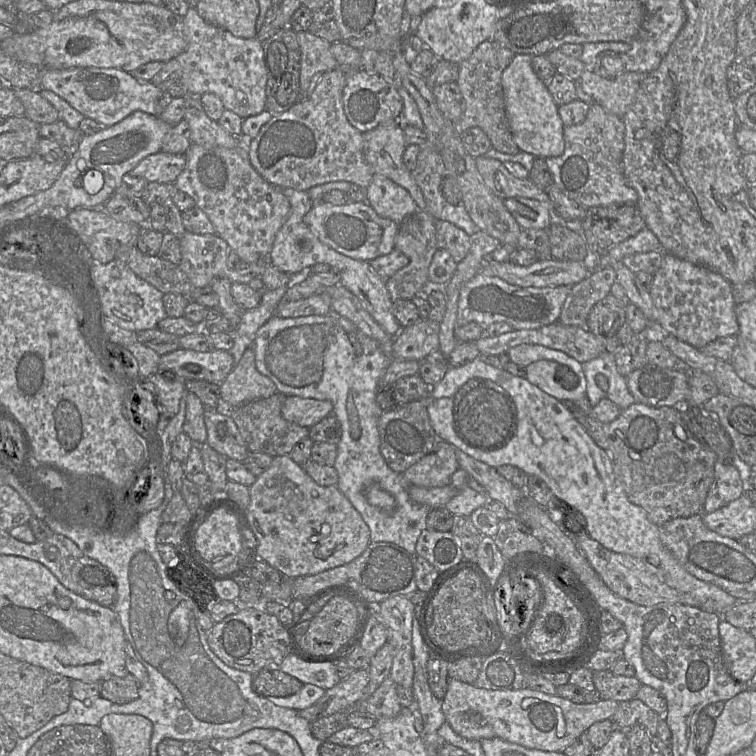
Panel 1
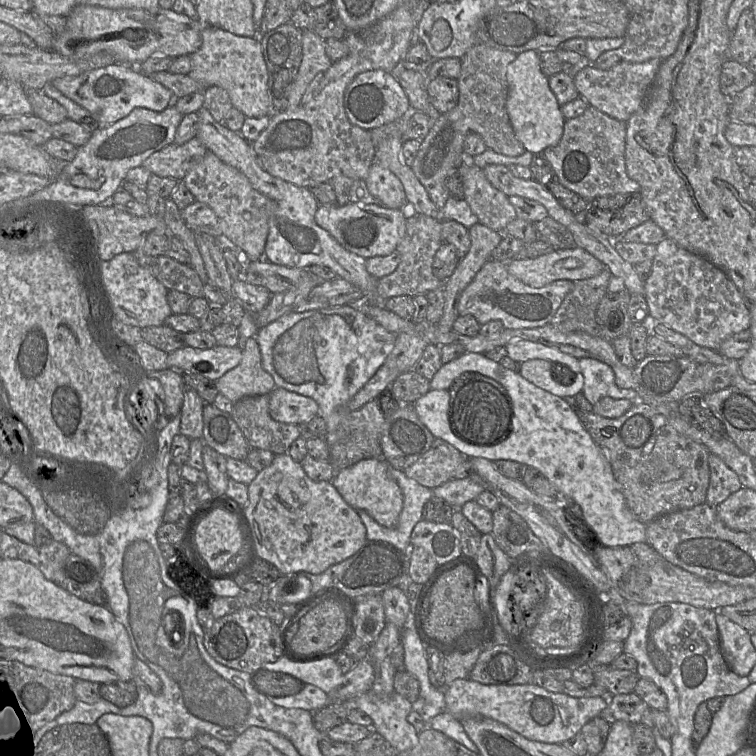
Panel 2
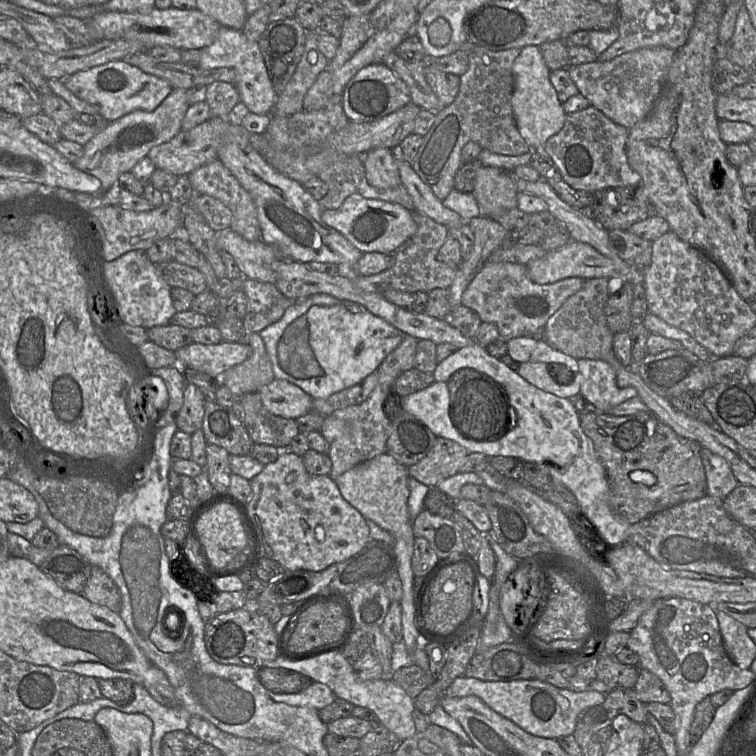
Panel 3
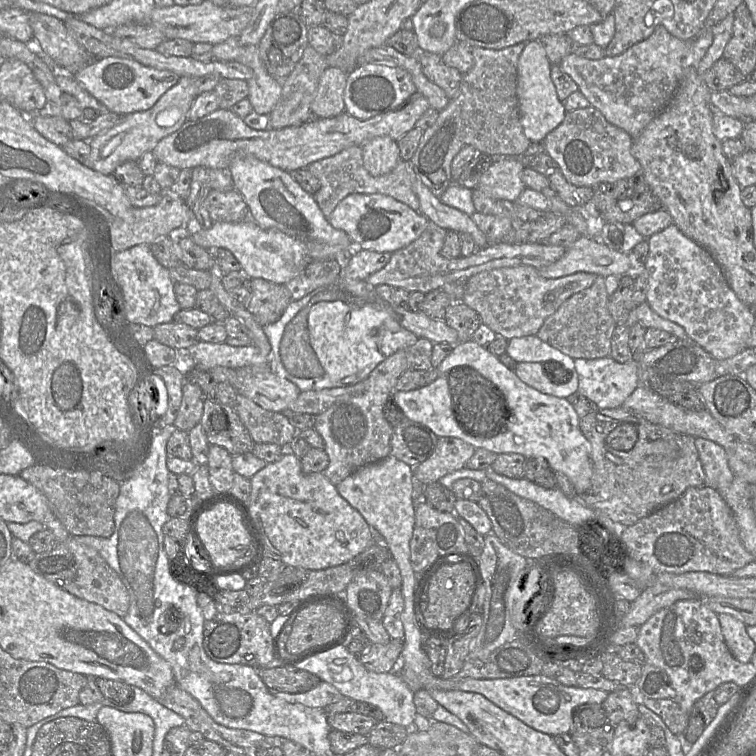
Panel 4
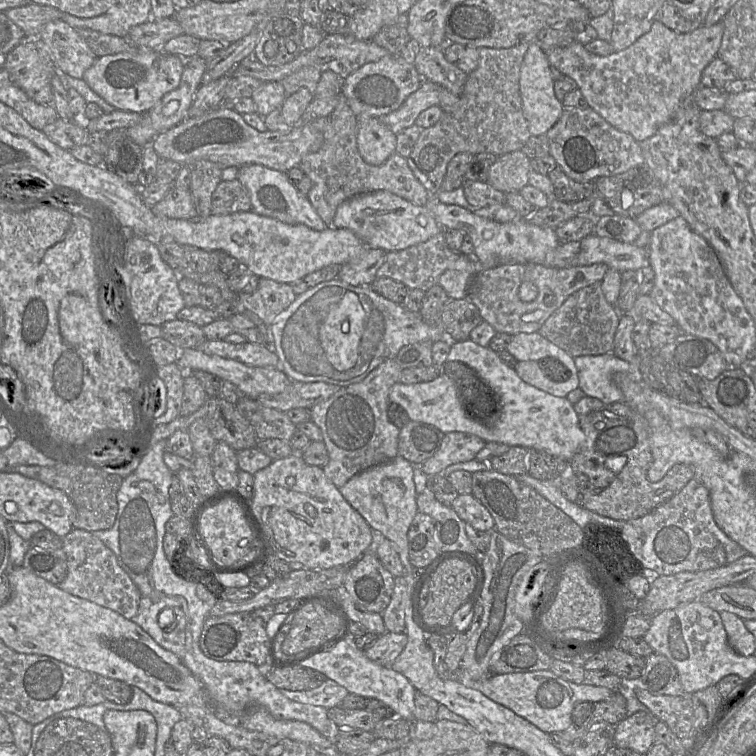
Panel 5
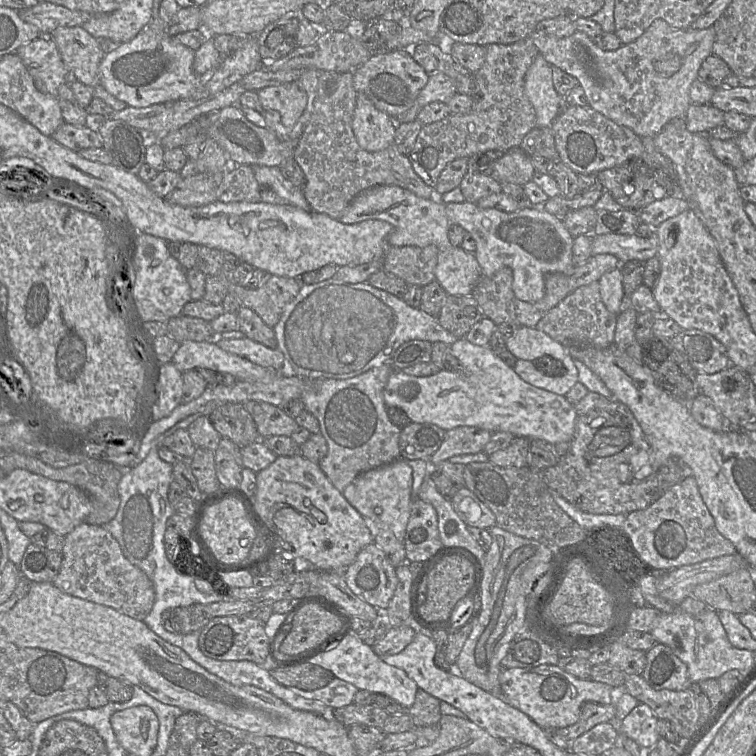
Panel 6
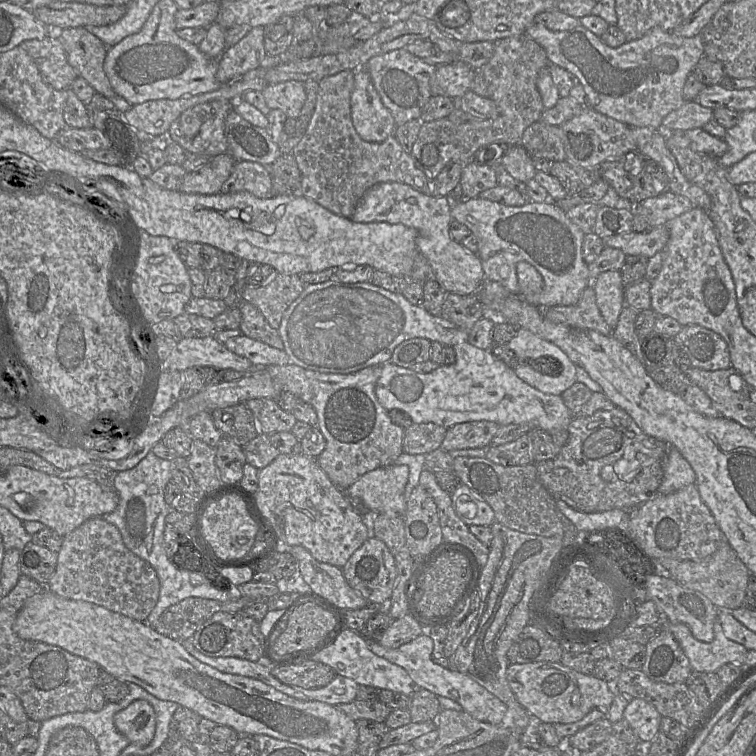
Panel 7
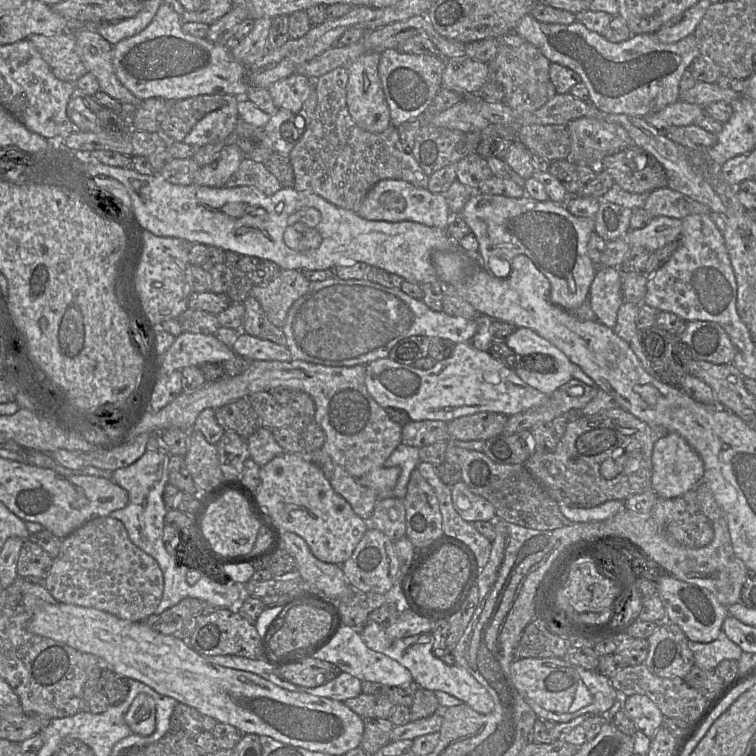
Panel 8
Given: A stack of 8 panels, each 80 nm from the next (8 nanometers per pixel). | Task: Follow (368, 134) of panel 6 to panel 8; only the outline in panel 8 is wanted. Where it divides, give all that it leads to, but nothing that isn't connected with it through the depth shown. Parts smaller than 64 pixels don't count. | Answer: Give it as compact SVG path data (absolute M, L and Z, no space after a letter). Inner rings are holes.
M378 52L365 53L347 67L349 75L346 86L348 111L357 126L374 134L382 133L391 125L390 110L378 74L380 55L381 53Z

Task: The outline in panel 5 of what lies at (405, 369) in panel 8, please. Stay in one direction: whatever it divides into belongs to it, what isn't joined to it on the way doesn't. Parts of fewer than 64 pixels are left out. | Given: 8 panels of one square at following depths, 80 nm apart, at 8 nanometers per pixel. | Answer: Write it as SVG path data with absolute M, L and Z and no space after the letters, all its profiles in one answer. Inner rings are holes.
M470 339L455 342L451 345L447 361L461 361L472 367L476 378L468 379L467 387L460 393L455 383L445 374L429 382L415 384L395 383L389 391L389 401L403 407L409 419L415 422L429 424L442 433L463 432L475 435L487 442L499 442L512 446L523 446L527 449L537 449L570 461L584 444L585 434L579 425L579 415L575 412L573 404L566 397L557 397L524 382L515 372L498 357L497 353L487 347L482 347Z

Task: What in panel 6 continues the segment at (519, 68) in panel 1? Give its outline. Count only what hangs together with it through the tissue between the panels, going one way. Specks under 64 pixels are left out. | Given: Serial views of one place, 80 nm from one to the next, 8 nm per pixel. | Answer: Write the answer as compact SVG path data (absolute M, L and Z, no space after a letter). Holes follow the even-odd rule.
M539 53L525 75L525 94L531 102L539 127L549 127L564 108L556 92L550 64Z

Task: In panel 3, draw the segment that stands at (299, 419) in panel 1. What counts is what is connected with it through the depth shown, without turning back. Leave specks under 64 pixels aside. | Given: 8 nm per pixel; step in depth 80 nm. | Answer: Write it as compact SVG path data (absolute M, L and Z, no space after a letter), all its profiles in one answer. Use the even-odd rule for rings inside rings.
M273 379L258 394L265 408L274 415L297 419L312 411L313 398L286 380Z

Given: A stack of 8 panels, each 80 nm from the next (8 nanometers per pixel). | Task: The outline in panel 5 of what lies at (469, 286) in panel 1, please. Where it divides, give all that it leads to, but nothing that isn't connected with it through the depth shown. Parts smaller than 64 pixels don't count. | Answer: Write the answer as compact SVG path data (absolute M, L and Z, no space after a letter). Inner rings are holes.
M604 263L588 266L571 266L568 268L548 268L540 264L504 264L478 273L469 287L465 297L479 310L482 320L488 322L496 332L503 332L514 336L519 333L533 333L539 331L544 322L554 313L564 301L574 292L601 282L609 267ZM523 282L531 282L537 287L538 295L531 302L524 302L519 297L519 287Z

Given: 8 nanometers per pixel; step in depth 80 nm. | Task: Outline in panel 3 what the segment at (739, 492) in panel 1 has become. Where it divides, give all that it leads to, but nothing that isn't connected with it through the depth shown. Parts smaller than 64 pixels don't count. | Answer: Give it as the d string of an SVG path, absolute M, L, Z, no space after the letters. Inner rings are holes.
M701 448L700 456L704 466L707 495L725 499L738 485L738 481L724 458Z

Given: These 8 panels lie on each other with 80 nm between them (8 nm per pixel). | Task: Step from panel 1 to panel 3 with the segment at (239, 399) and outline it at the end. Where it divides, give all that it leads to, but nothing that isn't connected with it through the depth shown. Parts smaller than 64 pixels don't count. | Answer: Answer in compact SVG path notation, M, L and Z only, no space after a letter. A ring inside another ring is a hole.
M252 333L248 340L251 355L241 364L226 370L219 381L235 397L247 393L257 393L262 387L275 379L272 364L265 344L259 333Z

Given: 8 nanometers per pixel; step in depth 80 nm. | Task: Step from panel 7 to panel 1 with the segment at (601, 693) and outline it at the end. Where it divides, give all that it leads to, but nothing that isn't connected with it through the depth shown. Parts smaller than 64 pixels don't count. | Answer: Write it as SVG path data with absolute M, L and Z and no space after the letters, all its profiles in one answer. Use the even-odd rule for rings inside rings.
M448 679L442 712L455 733L471 740L501 738L529 749L563 752L595 722L611 719L619 702L602 699L595 703L574 703L558 695L530 688L489 690L456 679Z

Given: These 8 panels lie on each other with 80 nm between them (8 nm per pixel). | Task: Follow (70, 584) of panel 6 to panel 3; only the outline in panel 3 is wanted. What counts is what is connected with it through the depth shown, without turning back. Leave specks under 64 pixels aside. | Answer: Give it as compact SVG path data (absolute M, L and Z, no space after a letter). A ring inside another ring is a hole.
M97 566L91 567L91 575L82 595L90 602L102 605L118 613L121 610L121 595L111 577Z

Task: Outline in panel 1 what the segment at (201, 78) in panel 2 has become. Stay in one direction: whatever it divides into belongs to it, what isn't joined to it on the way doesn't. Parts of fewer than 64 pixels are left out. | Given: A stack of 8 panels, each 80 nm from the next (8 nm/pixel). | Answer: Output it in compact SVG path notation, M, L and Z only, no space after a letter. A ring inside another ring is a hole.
M194 7L183 17L186 49L176 57L182 68L179 83L187 95L200 97L213 93L222 101L226 110L242 119L256 116L266 110L267 69L262 43L256 39L238 38L229 31L202 19Z

